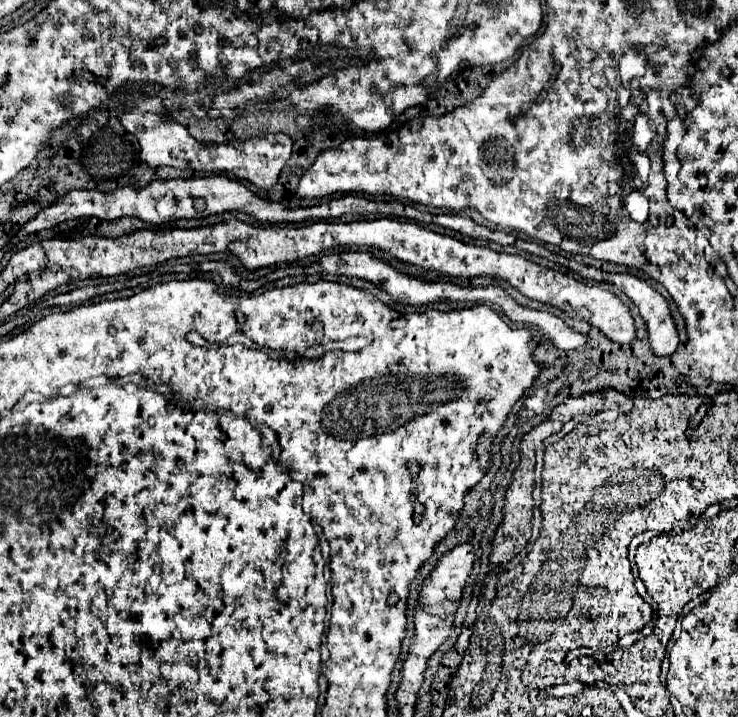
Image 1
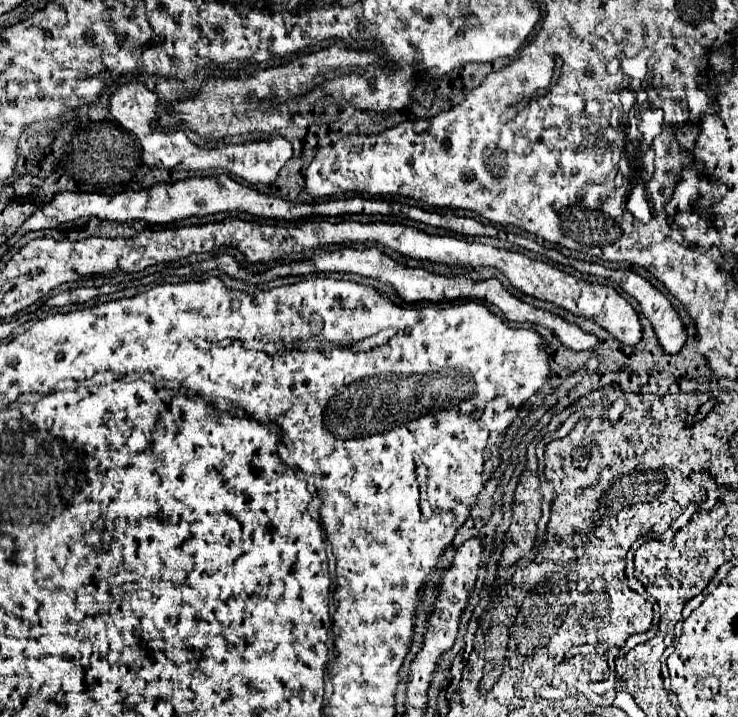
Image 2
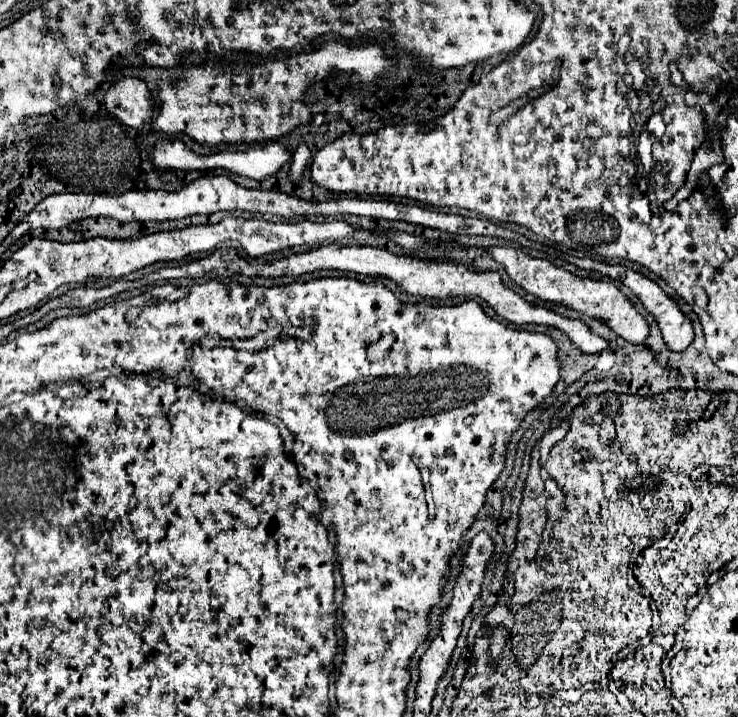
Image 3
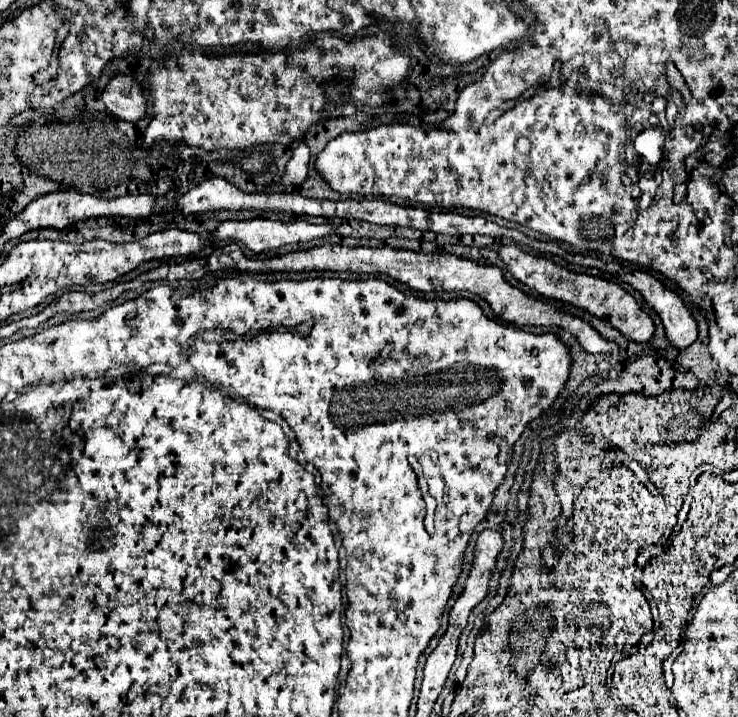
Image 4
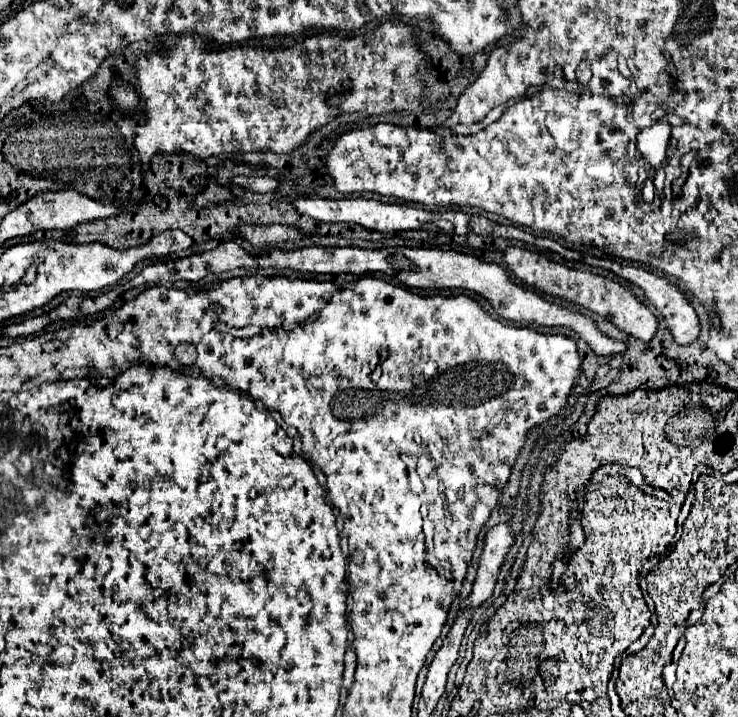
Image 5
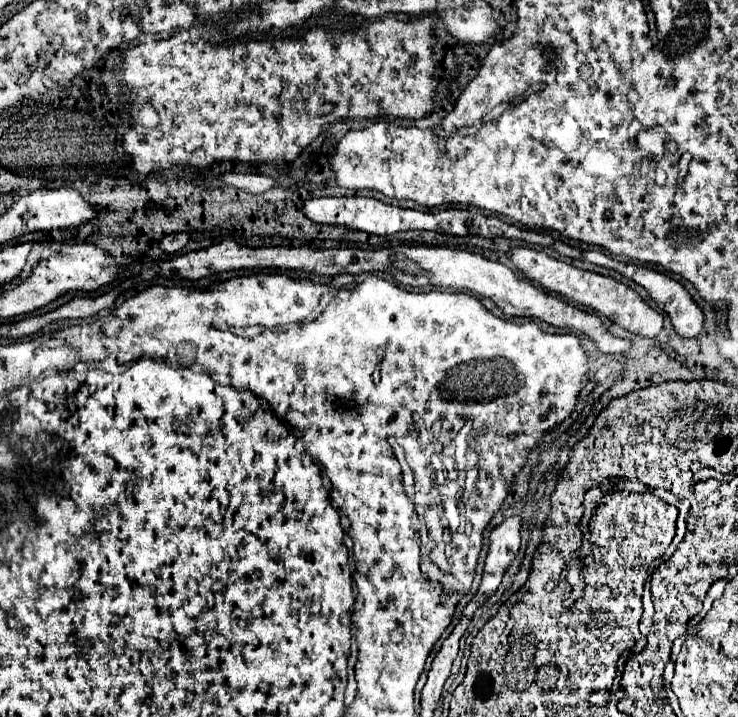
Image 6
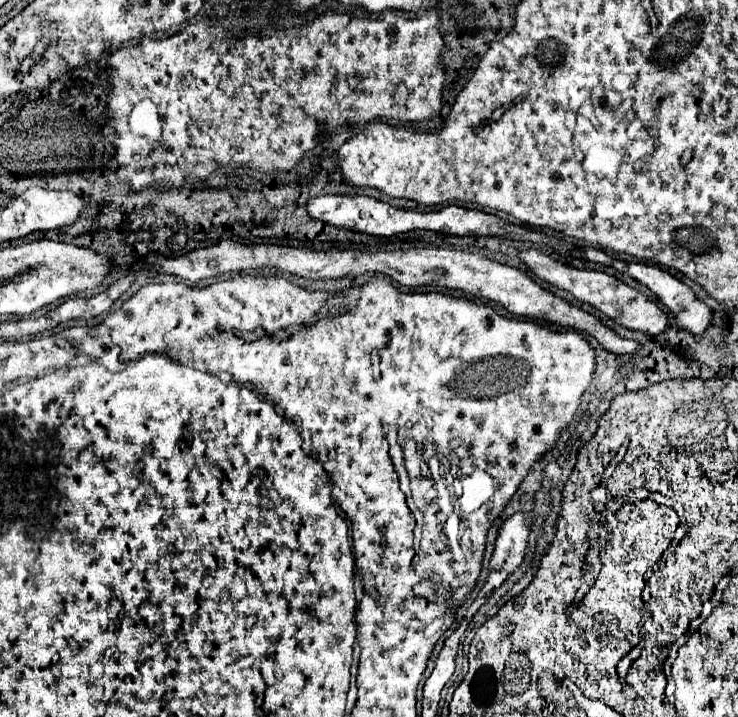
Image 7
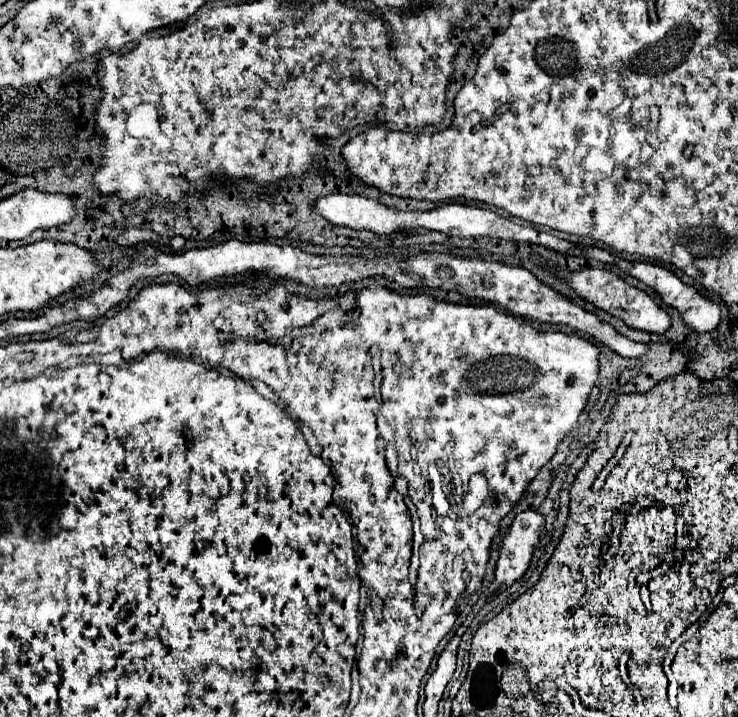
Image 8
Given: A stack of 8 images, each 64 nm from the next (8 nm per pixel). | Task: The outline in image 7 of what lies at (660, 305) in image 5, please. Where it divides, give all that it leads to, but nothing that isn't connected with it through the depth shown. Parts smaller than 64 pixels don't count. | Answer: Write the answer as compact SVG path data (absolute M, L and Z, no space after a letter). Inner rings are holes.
M614 260L614 268L616 268L618 272L630 270L630 278L634 278L634 280L642 282L644 286L648 286L648 288L652 290L652 294L656 294L656 298L658 298L664 306L670 308L670 312L672 312L674 318L676 318L676 324L678 324L682 330L686 330L686 332L690 332L690 334L702 334L702 332L710 326L712 310L710 310L706 304L702 304L702 302L694 296L694 292L692 292L686 284L682 284L678 278L674 278L670 272L664 272L664 270L660 270L658 266L640 264L640 262L630 262L630 264L628 264L628 262L622 262L622 260Z

